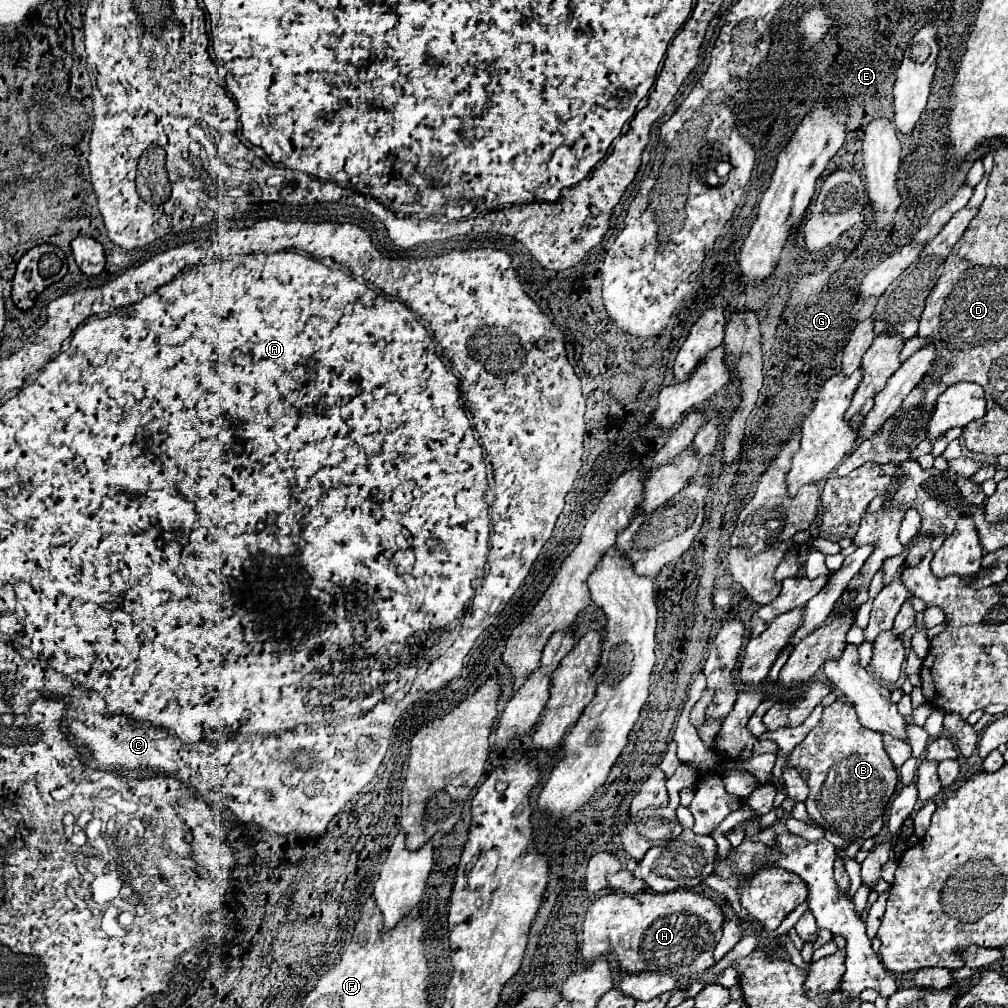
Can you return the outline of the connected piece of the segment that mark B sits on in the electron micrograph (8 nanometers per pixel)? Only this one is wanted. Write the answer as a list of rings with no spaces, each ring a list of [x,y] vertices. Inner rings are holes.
[[[837,699],[833,705],[825,707],[821,723],[811,729],[811,733],[791,751],[789,767],[797,769],[799,773],[807,773],[807,787],[809,797],[805,801],[809,817],[821,825],[825,831],[837,833],[847,841],[863,841],[875,837],[885,821],[885,809],[895,793],[899,773],[893,767],[889,755],[883,749],[881,733],[865,729],[857,717],[854,706],[847,701]]]

